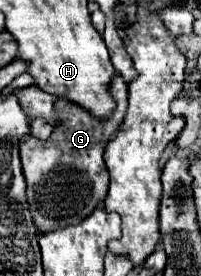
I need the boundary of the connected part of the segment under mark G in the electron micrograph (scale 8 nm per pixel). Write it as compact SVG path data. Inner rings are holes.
M121 75L113 77L109 89L117 101L117 109L113 111L111 119L99 121L75 103L57 99L57 125L53 127L55 131L51 137L41 141L25 135L25 139L19 143L21 167L27 183L27 203L39 233L49 233L69 223L81 223L81 219L89 217L93 209L101 207L105 201L105 191L109 189L109 171L103 163L103 151L127 111L127 85Z

